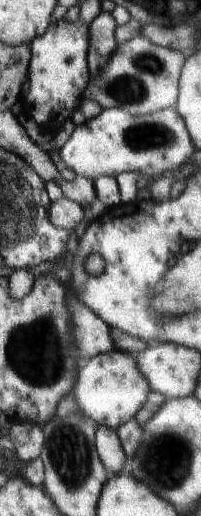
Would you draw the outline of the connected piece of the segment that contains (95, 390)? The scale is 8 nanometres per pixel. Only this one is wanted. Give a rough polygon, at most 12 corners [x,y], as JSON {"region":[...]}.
{"region":[[130,352],[93,357],[75,393],[85,415],[119,430],[151,387]]}

